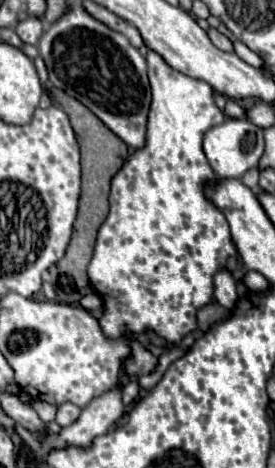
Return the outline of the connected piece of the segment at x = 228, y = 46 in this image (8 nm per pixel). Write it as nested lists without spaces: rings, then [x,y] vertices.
[[[209,28],[209,38],[211,38],[211,42],[219,48],[219,50],[225,50],[225,52],[233,52],[233,42],[227,38],[227,36],[223,36],[221,32],[217,32],[215,28]]]

